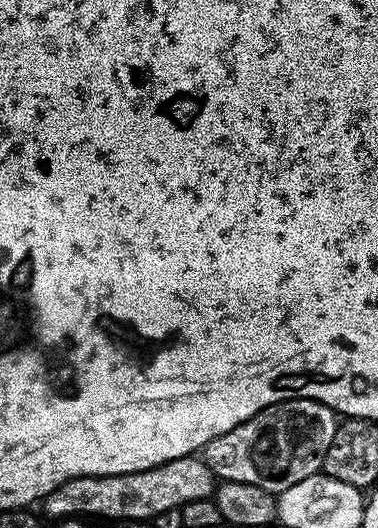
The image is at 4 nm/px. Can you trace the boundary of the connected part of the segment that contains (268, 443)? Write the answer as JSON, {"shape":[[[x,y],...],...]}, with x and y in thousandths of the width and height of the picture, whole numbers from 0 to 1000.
{"shape":[[[770,754],[765,761],[738,761],[714,773],[693,773],[693,780],[630,803],[630,811],[608,811],[608,818],[587,818],[587,826],[550,837],[534,854],[534,866],[574,907],[640,917],[683,917],[683,924],[704,924],[733,938],[775,917],[788,917],[788,909],[810,909],[810,902],[849,896],[862,848],[873,848],[873,833],[884,833],[892,805],[889,778],[862,765],[817,754]]]}

